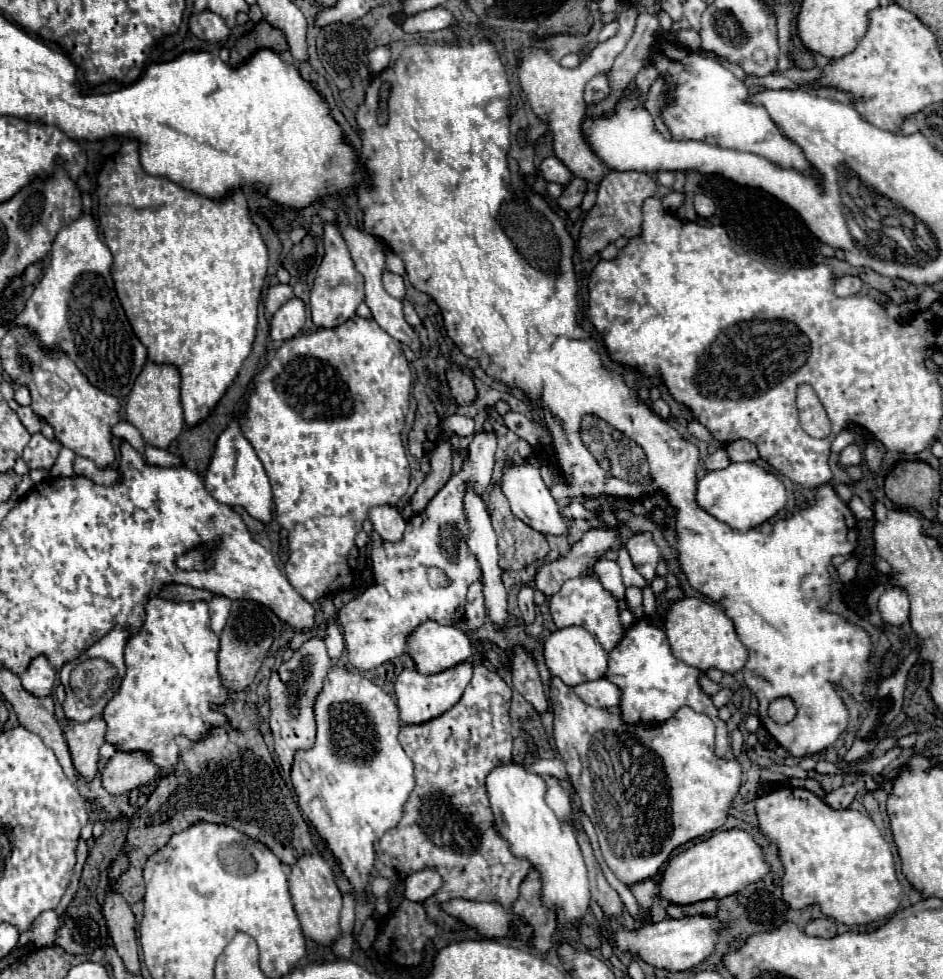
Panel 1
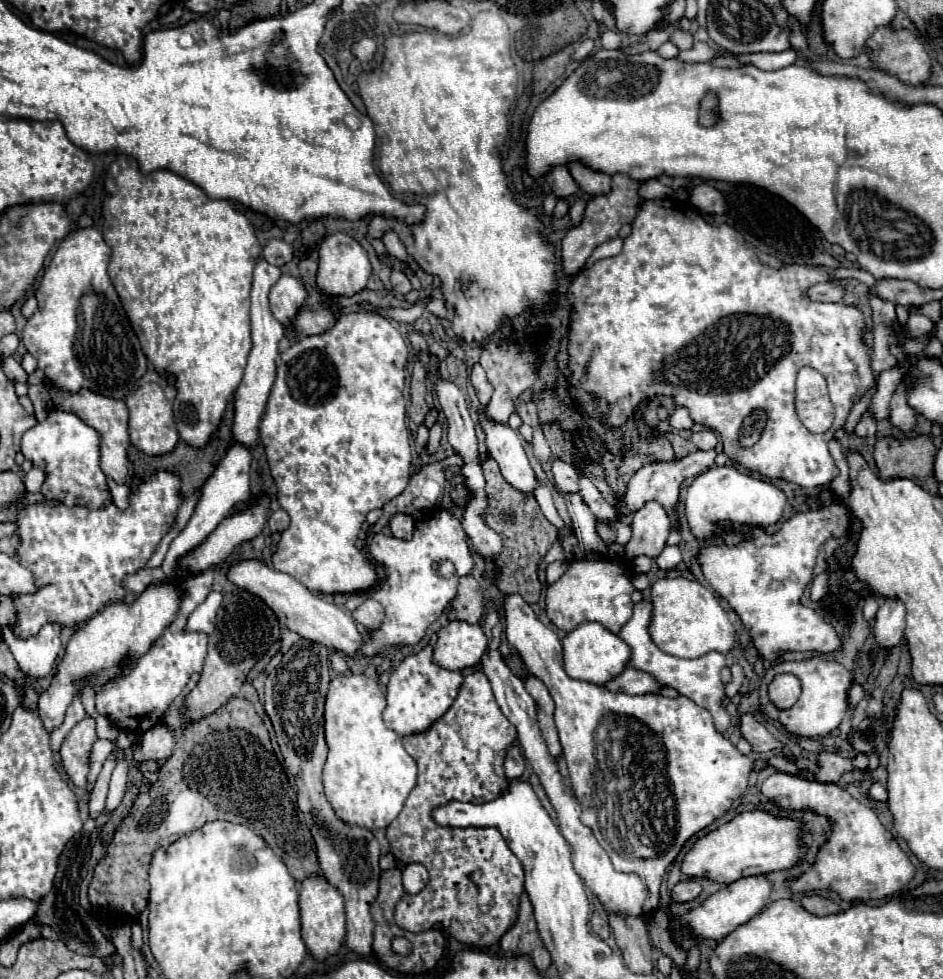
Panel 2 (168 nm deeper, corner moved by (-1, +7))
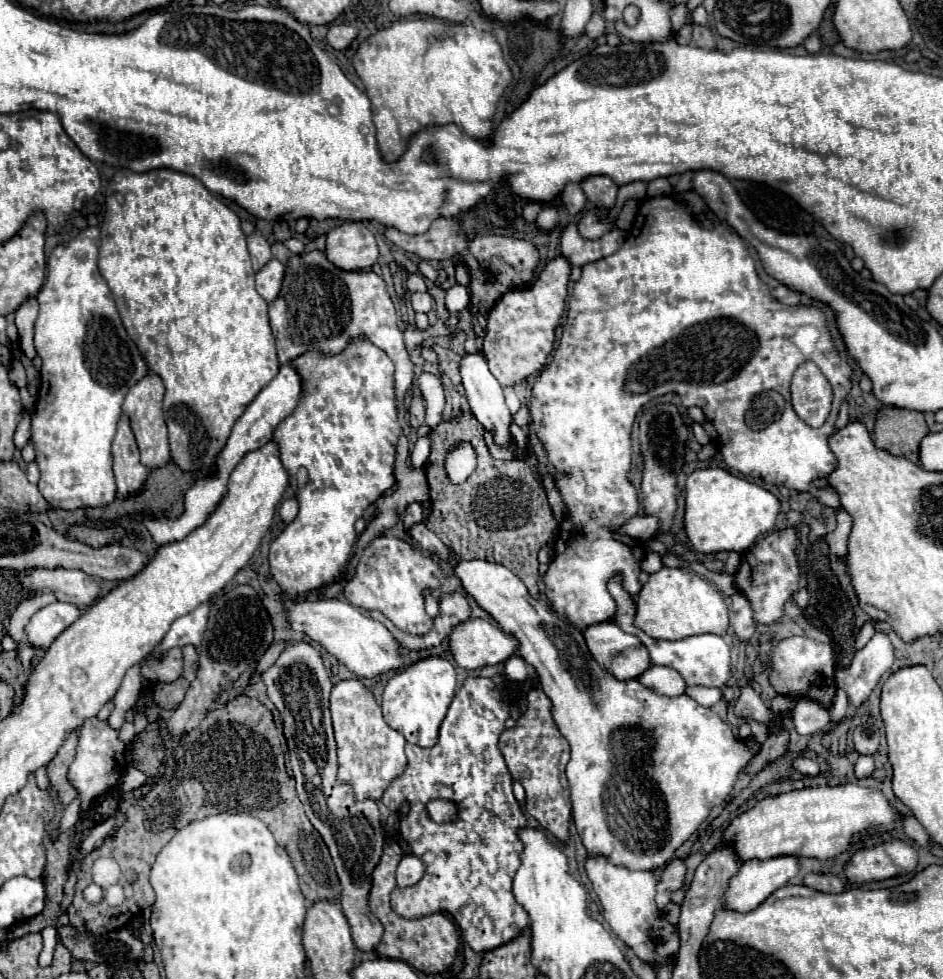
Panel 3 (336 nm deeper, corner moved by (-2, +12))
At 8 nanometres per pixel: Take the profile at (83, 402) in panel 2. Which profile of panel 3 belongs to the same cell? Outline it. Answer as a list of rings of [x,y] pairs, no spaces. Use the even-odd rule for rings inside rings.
[[[125,416],[117,424],[113,440],[113,472],[117,478],[117,490],[123,498],[139,494],[149,474],[149,470],[139,462],[139,448]]]

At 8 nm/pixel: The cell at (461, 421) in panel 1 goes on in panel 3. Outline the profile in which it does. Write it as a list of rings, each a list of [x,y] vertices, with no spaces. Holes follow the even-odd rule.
[[[423,436],[415,442],[413,450],[411,450],[411,464],[413,468],[423,468],[425,466],[425,460],[429,456],[429,448],[431,448],[431,438],[429,436]]]

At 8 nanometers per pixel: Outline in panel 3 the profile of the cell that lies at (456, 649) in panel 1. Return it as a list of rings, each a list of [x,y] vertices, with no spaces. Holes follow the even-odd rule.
[[[481,618],[455,626],[449,638],[453,658],[465,670],[499,664],[517,654],[517,638]]]

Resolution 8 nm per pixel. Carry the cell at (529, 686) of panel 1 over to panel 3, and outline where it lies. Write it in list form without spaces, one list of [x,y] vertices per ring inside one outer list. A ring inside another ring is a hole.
[[[531,690],[527,712],[517,720],[513,728],[507,728],[499,736],[499,750],[505,758],[505,764],[513,776],[519,780],[527,792],[525,808],[539,822],[543,830],[553,834],[561,846],[567,846],[569,840],[569,822],[571,822],[571,802],[569,802],[569,784],[565,776],[565,766],[569,762],[569,744],[559,732],[551,716],[551,700],[543,690]]]

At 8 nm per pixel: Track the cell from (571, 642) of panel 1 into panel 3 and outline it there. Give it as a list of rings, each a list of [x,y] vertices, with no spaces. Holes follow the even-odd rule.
[[[615,622],[589,626],[585,630],[585,640],[595,660],[617,680],[639,678],[651,666],[645,644],[637,636],[625,634]]]

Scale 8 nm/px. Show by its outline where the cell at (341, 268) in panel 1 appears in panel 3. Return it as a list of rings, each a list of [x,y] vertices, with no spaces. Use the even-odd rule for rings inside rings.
[[[345,222],[327,234],[327,258],[343,270],[371,268],[379,250],[371,230],[363,222]]]

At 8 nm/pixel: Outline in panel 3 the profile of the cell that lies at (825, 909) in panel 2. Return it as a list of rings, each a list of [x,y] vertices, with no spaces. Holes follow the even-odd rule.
[[[807,874],[803,878],[803,884],[807,884],[809,888],[819,888],[819,892],[843,892],[845,884],[839,876],[835,874]]]

